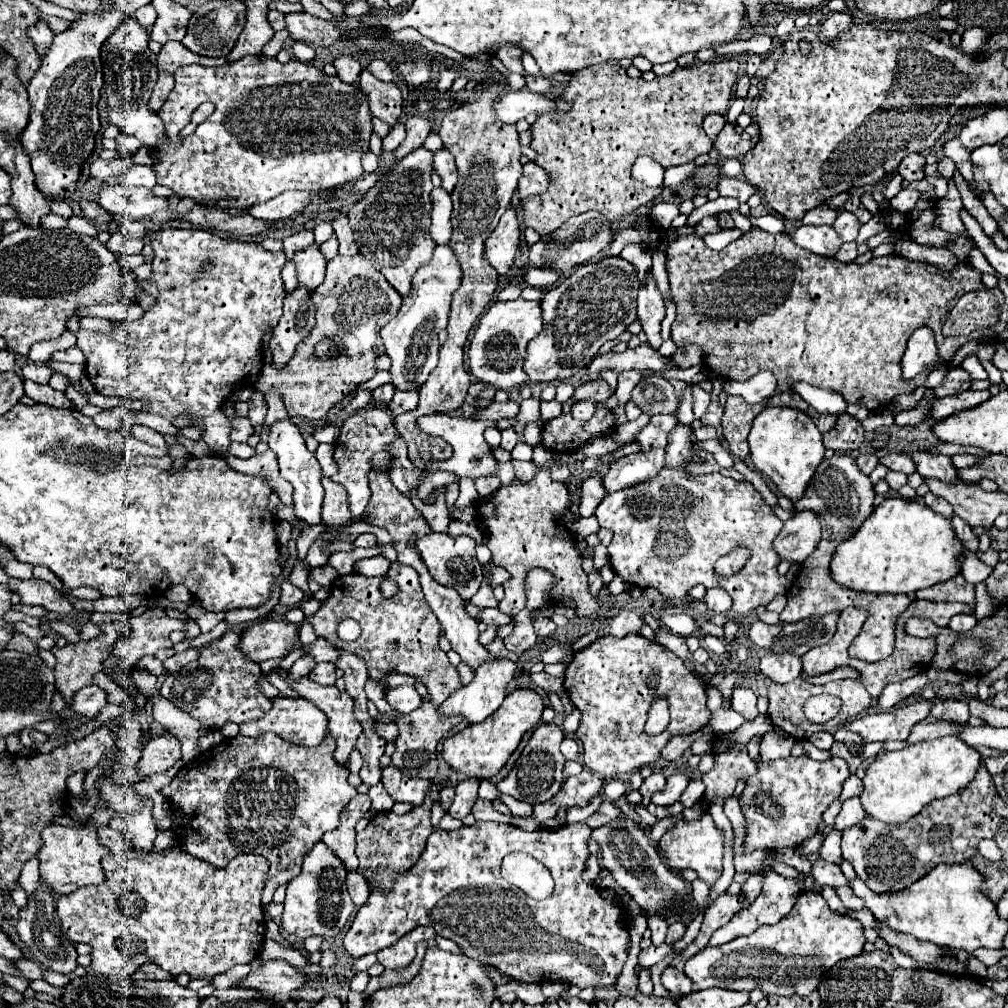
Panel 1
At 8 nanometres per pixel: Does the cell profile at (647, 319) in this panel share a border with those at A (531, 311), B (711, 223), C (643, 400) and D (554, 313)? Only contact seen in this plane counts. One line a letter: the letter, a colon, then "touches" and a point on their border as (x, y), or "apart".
A: apart
B: apart
C: apart
D: touches (636, 300)

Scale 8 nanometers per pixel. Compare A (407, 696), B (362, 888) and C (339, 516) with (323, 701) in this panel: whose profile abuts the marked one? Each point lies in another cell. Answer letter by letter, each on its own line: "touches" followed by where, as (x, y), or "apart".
A: apart
B: apart
C: apart

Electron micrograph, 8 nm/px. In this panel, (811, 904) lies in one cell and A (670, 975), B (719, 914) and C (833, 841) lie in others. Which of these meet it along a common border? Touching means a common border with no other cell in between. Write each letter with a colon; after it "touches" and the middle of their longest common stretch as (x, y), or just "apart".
A: touches (688, 977)
B: touches (695, 953)
C: apart

